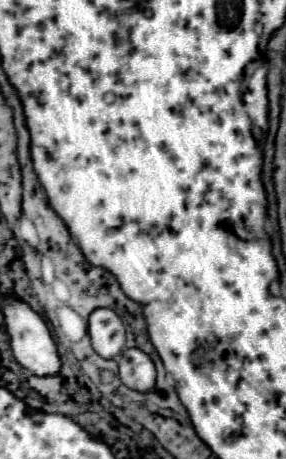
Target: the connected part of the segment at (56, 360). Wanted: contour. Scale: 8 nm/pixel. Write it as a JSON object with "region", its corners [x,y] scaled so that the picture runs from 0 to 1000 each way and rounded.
{"region":[[[38,654],[38,667],[10,671],[17,680],[17,702],[24,702],[24,723],[38,728],[38,758],[52,784],[94,802],[122,819],[206,819],[213,815],[213,780],[199,767],[199,749],[150,702],[150,693],[115,680],[87,658]]]}

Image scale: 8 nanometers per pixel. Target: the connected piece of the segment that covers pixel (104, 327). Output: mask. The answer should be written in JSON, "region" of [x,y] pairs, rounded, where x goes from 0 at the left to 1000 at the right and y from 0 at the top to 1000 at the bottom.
{"region":[[[339,671],[311,688],[311,736],[325,763],[367,780],[395,784],[437,758],[437,715],[416,688],[381,671]]]}

